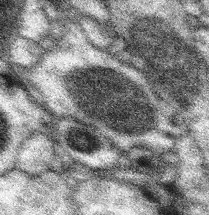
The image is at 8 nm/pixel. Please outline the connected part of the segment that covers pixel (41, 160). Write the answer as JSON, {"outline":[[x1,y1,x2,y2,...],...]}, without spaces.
{"outline":[[38,131,22,143,16,157,16,169,24,171,26,175,42,175,50,171,52,157,56,153,58,153,58,147,54,143,54,135]]}

